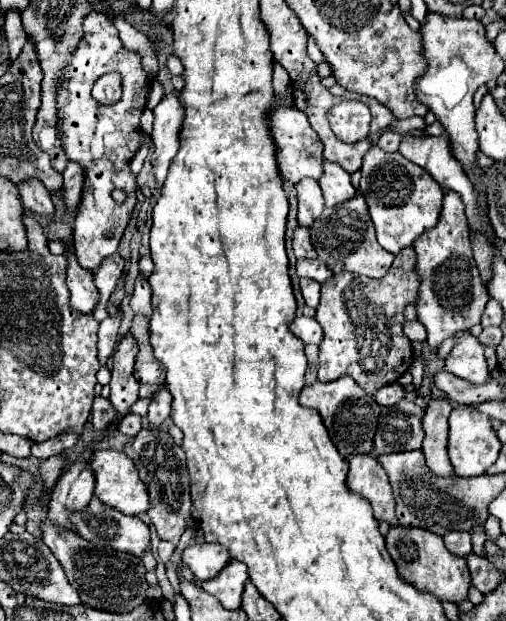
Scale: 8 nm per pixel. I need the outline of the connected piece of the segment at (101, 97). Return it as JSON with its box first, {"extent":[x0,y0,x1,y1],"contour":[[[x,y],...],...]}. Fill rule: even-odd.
{"extent":[91,72,122,106],"contour":[[[117,72],[105,74],[99,78],[91,91],[92,97],[104,104],[104,106],[112,106],[120,100],[122,96],[121,77]],[[100,90],[100,92],[98,92]]]}

